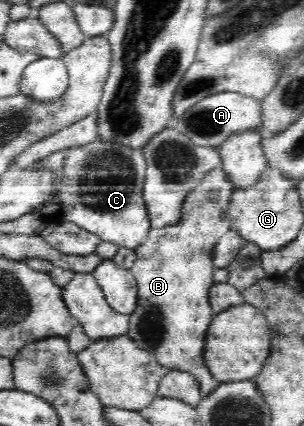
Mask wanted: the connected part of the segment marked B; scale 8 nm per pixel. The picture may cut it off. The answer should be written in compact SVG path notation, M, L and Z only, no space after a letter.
M223 169L207 173L201 183L185 198L177 223L152 229L147 240L134 249L136 259L130 268L137 280L138 301L136 309L129 314L129 329L126 335L137 344L137 347L153 352L158 363L165 368L193 376L200 385L203 398L211 395L221 385L221 380L213 376L205 366L204 349L205 335L215 314L209 303L209 291L215 282L214 271L217 268L212 262L212 255L214 245L225 233L232 230L227 210L234 188L226 179Z

